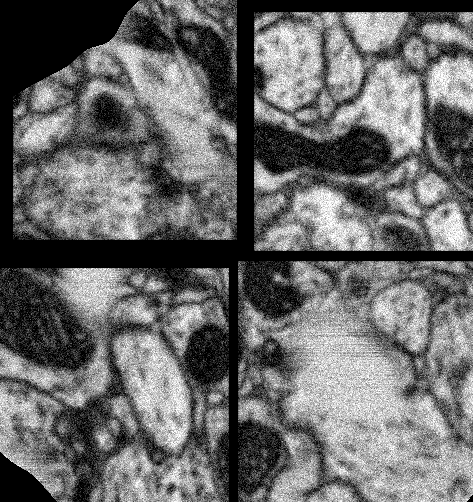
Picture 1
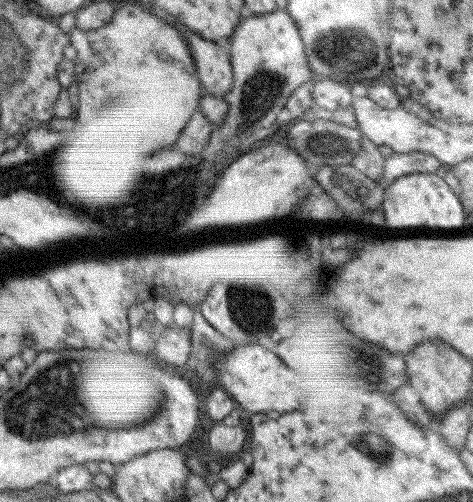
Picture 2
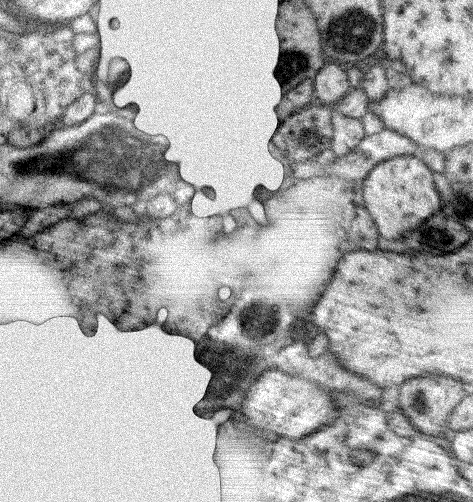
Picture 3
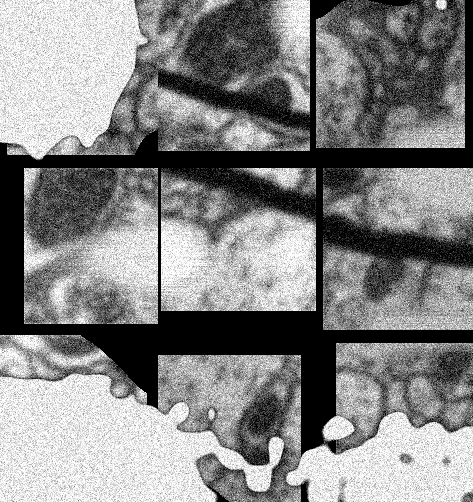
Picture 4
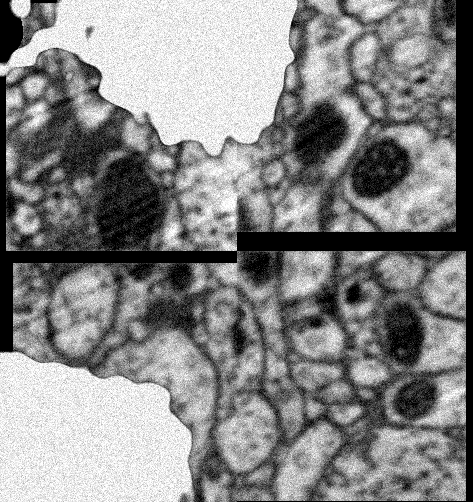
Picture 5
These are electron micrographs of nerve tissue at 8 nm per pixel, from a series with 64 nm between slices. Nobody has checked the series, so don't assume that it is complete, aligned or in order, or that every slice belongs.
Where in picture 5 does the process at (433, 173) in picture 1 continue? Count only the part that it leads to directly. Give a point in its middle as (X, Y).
(368, 372)

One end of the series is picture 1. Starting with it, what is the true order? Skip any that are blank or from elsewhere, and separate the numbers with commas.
1, 2, 4, 3, 5

